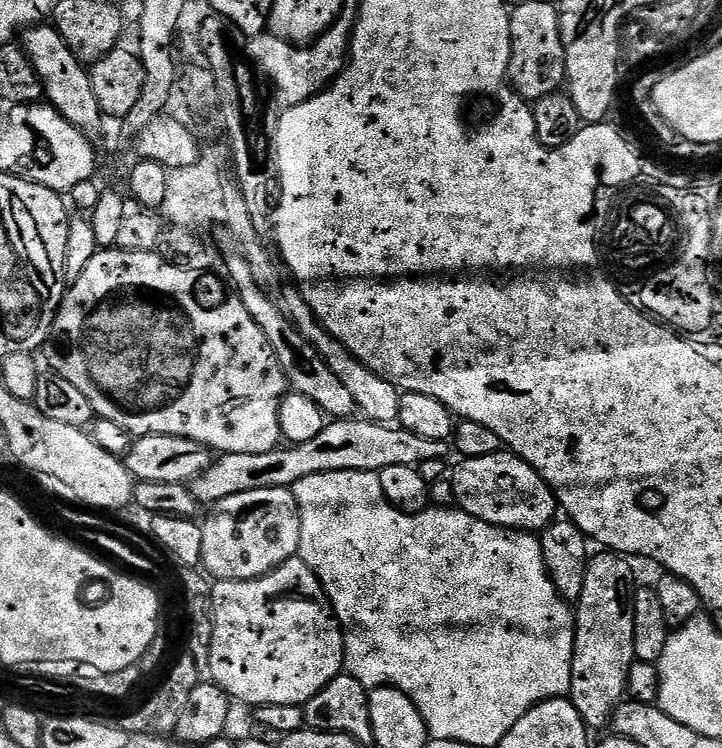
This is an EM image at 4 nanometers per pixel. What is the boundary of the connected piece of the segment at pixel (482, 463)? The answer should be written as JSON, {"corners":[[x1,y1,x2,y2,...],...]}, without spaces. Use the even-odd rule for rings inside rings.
{"corners":[[501,450,482,458,461,459,459,463,450,491,460,511,499,528,533,534,543,532,557,519,558,505,552,487,520,456]]}

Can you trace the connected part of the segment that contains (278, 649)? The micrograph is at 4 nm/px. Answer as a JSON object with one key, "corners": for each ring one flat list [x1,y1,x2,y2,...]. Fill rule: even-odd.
{"corners":[[299,558,287,560,272,572,260,576,257,580,217,580,210,588,210,617,212,621,212,641,209,646,209,662,207,671,212,671,211,683,216,684,228,693,233,701,241,700,244,704,259,706,262,704,307,704,314,694,318,694,334,677,341,675,344,668,344,633,336,616,332,612,332,605,328,602,328,595,320,585,313,572,306,566,306,562]]}

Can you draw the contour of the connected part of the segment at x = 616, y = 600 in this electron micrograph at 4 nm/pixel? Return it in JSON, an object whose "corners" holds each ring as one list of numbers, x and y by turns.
{"corners":[[604,550,601,556,593,555,586,566,586,574,582,582,582,594,575,601,576,637,574,638,574,658,570,674,570,690,568,696,572,705,578,710,582,722,590,730,607,729,612,723,612,715,625,699,628,690,630,666,637,661,634,654,634,614,632,613,632,568,623,555]]}

